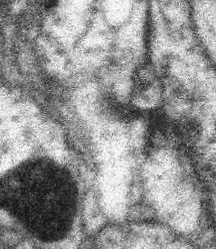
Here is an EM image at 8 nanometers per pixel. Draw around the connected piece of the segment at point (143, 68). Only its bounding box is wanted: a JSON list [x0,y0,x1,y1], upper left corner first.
[129,63,161,110]

